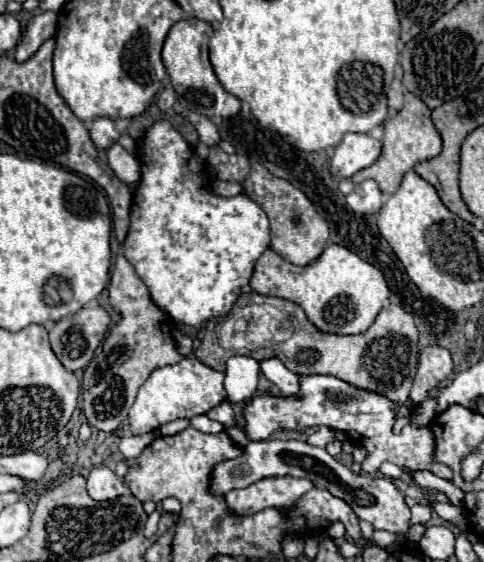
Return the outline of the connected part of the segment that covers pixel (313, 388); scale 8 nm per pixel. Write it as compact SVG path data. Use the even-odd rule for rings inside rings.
M301 376L299 378L301 384L301 392L299 396L259 396L253 398L247 408L245 408L245 434L247 440L251 442L259 442L259 440L267 440L275 430L279 428L287 428L287 430L295 430L299 428L301 432L305 428L311 426L327 426L331 430L341 430L347 432L347 436L353 440L355 446L363 446L367 450L367 458L363 460L363 472L377 472L381 462L389 460L397 466L407 466L413 470L429 470L433 474L437 474L439 478L451 480L451 470L445 464L437 464L433 462L433 452L435 452L435 440L429 428L411 428L405 426L399 434L393 434L393 424L395 424L395 404L391 400L387 400L381 394L373 394L373 392L365 392L359 390L335 376Z

